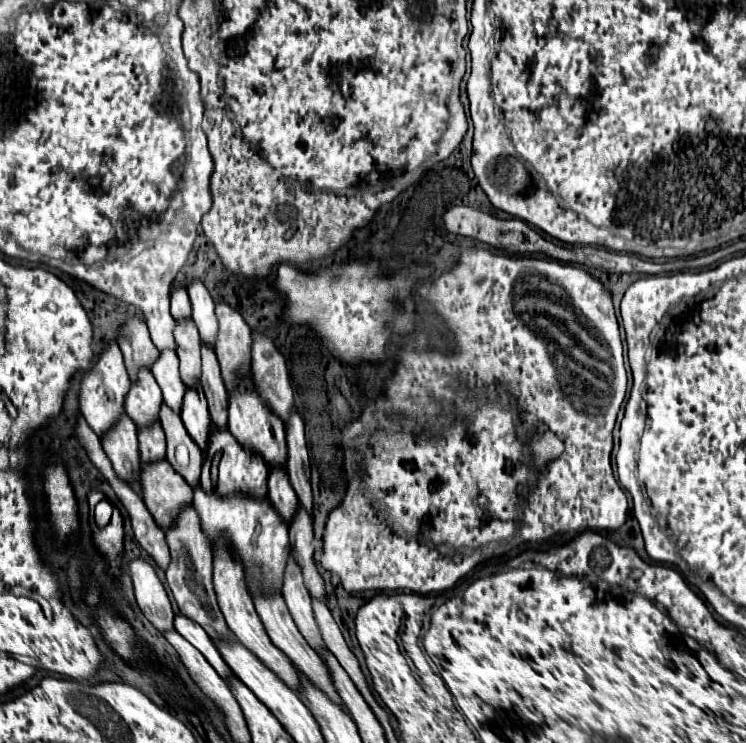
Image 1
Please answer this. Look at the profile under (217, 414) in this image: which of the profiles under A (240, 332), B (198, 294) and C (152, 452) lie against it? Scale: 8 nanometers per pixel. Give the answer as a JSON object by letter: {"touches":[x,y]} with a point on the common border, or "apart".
{"A":{"touches":[219,367]},"B":{"touches":[208,343]},"C":"apart"}

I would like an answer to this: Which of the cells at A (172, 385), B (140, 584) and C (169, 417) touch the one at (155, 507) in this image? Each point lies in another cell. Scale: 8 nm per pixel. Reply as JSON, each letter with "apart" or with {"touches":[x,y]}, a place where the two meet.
{"A":"apart","B":"apart","C":{"touches":[178,472]}}

